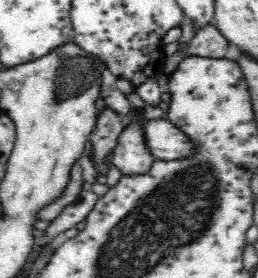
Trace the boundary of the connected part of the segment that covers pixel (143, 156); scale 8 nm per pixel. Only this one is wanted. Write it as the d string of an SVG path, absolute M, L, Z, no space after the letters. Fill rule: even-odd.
M145 106L132 107L130 122L118 135L117 143L112 151L111 162L122 175L130 177L148 173L155 157L149 152L143 123L148 120L145 117Z

